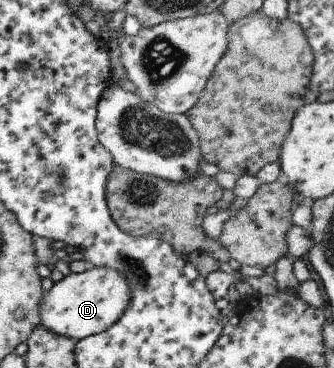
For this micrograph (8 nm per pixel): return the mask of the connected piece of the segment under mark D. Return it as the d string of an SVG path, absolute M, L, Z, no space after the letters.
M105 267L87 268L80 273L70 273L61 277L46 292L42 293L38 304L39 326L53 331L55 334L73 339L75 342L89 335L106 331L124 313L131 298L127 279L116 270Z

